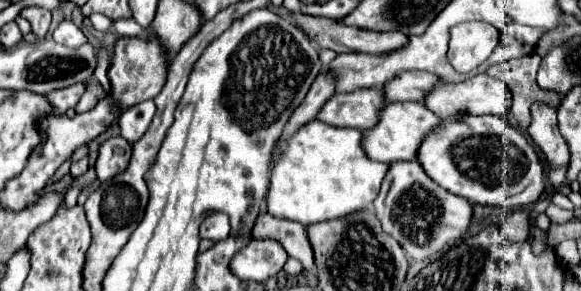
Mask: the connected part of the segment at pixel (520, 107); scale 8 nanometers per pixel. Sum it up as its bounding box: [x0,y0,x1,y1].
[487,53,561,129]

